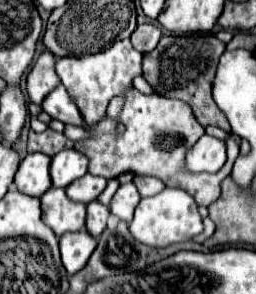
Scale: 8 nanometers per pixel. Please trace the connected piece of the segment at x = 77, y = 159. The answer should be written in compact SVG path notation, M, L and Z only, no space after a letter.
M61 150L51 158L51 184L55 188L67 188L73 180L87 174L89 160L77 150Z

